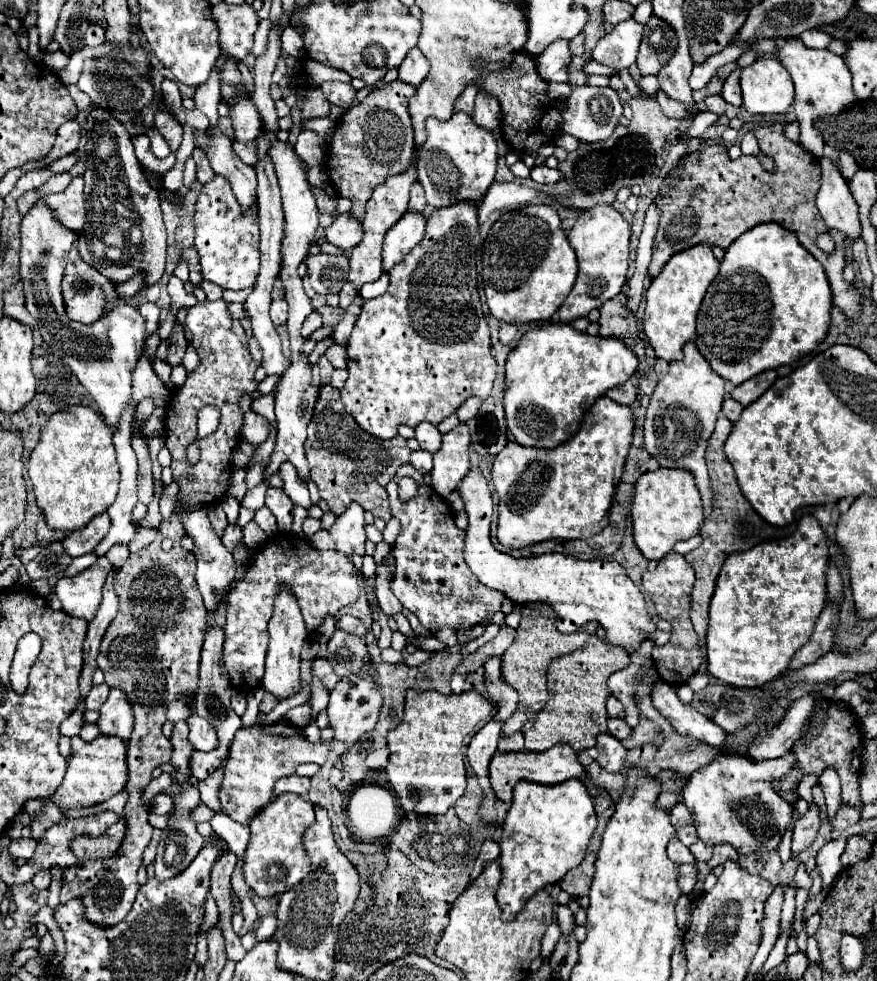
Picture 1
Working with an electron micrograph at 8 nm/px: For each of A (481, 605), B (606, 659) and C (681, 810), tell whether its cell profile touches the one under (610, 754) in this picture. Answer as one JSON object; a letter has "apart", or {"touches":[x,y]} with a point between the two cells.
{"A":"apart","B":{"touches":[597,735]},"C":"apart"}

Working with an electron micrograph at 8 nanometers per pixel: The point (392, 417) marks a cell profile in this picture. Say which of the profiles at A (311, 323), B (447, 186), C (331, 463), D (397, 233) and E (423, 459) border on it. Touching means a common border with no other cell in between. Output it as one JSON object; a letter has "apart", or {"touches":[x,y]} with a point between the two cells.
{"A":"apart","B":{"touches":[458,203]},"C":{"touches":[359,424]},"D":{"touches":[411,249]},"E":"apart"}

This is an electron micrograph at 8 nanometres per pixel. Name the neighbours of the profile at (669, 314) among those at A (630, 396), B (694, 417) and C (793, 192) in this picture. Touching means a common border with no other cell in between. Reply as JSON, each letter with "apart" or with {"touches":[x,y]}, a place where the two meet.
{"A":"apart","B":{"touches":[682,351]},"C":{"touches":[678,252]}}

